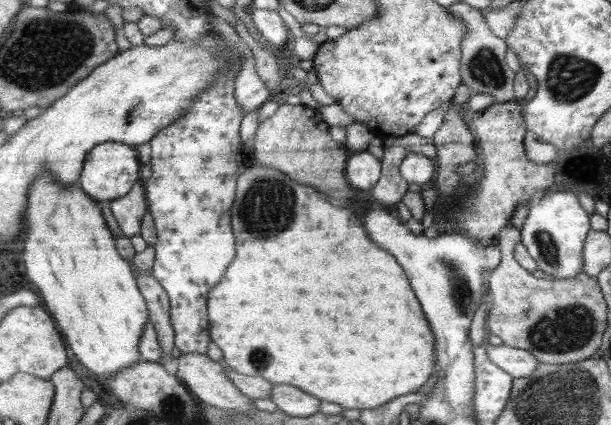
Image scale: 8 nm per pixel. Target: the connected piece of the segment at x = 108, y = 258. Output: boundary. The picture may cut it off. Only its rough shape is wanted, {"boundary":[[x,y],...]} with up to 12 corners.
{"boundary":[[41,174],[27,278],[97,380],[149,313],[101,202]]}

